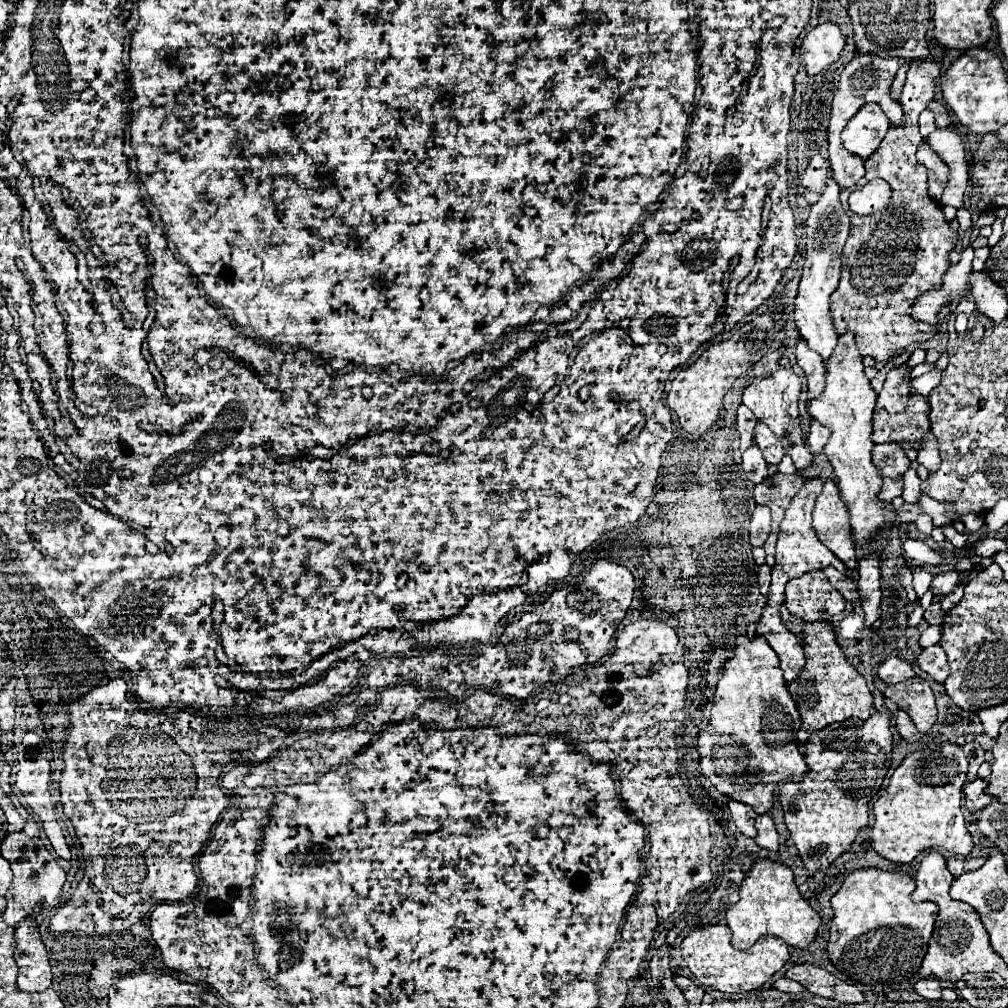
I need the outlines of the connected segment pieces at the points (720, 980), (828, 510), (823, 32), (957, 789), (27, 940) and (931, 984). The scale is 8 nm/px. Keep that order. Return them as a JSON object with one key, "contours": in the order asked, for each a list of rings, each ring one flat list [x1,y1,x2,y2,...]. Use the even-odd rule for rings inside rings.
{"contours":[[[720,923,696,927,682,941,682,957,700,985,722,993,746,993,752,989,760,989,776,971,780,971,790,959,790,949,782,939,762,937,748,951,738,951,730,945,730,931,726,929,726,925]],[[826,481,824,483,824,491,820,493,816,507,814,507,814,529,818,533,818,539,848,567,854,569,856,567,856,547,852,541,852,529,850,529,850,513,846,503,840,499,840,489,836,487,834,481]],[[834,23,816,25,800,45,800,57,806,65,808,75,818,75,822,69,832,65,844,49,844,37]],[[940,743,910,753,894,771,888,789,874,803,874,825,870,845,884,859,910,863,924,849,946,849,960,857,972,851,972,837,962,815,962,787,966,783,968,759,960,745]],[[34,917,22,919,14,929,14,961,18,965,18,989,28,993,46,991,52,983,48,953]],[[920,979,916,985,914,985,916,993,922,995,924,999,928,1001,938,1001,940,999,940,991,942,991,942,985,938,979]]]}

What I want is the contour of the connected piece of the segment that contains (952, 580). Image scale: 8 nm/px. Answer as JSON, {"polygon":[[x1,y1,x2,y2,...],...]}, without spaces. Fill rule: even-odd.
{"polygon":[[952,571,952,573,936,575,930,589,932,589,934,595,948,595,948,593,952,593,956,589,956,585,958,585,958,573]]}

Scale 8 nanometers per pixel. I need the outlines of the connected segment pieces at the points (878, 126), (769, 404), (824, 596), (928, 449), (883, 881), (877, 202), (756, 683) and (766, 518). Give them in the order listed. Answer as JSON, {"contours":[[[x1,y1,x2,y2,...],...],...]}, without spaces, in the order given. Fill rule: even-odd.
{"contours":[[[868,103,844,127,842,143,852,155,866,159,870,153,874,153,874,149,878,149,888,129,890,121,884,119,882,109,878,109,874,103]],[[780,369,770,377,764,377,758,383,752,383,750,387,744,389,742,403,758,417,758,421,766,423,770,431,778,437,778,441,784,445,786,453,792,457,794,465,798,469,806,469,812,465,812,453,802,441,802,429,800,429,800,419,798,419,798,397,800,397,800,377,792,373,790,369]],[[812,571,786,583,786,607,806,623,830,621,830,617,844,611,844,605,842,593,830,585,822,571]],[[928,433,926,441,924,441,924,447,918,451,918,459,916,459,920,465,928,467,930,471,936,471,938,465,940,465,940,455,938,455,938,447,936,447,936,439,934,435]],[[858,869,846,877,832,897,834,919,830,925,828,957,848,979,876,985,902,983,912,979,928,951,938,905,932,901,914,903,910,899,914,879,882,869]],[[882,179,870,181,864,187,854,189,854,193,850,193,848,197,850,211,858,215,876,213,878,209,884,209,888,203,890,203,890,187]],[[738,637,738,647,734,657,722,669,722,679,716,687,716,697,712,705,710,725,698,737,698,753,702,753,702,763,698,763,698,777,708,787,716,787,720,793,750,805,758,813,768,813,772,809,772,795,778,783,796,781,804,775,804,759,798,753,796,733,802,727,796,705,788,693,788,687,782,677,782,669,778,665,778,657,772,647,762,637],[736,669,740,669,740,683,732,683,736,677]],[[756,507,752,521,750,521,750,543,754,547,764,545,768,533,770,533,770,509,768,507]]]}

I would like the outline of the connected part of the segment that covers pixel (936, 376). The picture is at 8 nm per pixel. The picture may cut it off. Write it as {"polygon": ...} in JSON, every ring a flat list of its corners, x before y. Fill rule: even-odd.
{"polygon":[[928,371,928,375,922,375,922,377,918,377,918,379,914,379,912,381,912,387,920,393,920,395,928,395,938,383,942,381,942,371]]}

